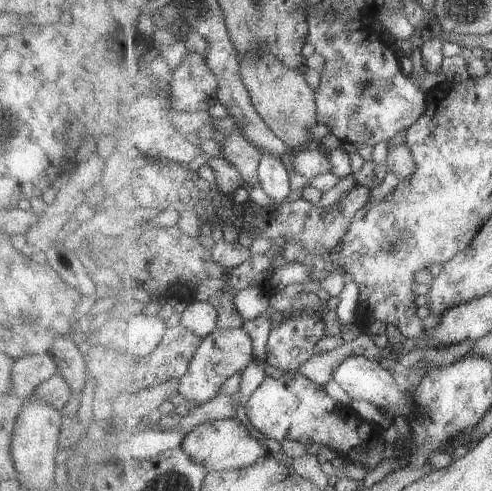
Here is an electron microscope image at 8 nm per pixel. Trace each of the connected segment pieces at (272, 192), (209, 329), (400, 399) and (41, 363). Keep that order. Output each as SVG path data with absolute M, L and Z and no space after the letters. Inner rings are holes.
M264 153L259 182L266 189L269 196L275 200L276 206L290 203L292 172L281 158L273 154Z
M208 301L193 302L182 313L180 324L205 339L218 329L218 310Z
M352 356L346 359L333 374L333 380L338 382L341 387L348 392L353 400L367 400L367 402L380 406L380 410L389 412L394 417L405 416L411 420L416 416L418 406L416 400L406 394L398 387L398 382L394 380L392 372L389 372L380 364L380 361L369 359L368 357Z
M48 354L15 359L11 368L11 392L26 398L52 374L56 374L56 364Z

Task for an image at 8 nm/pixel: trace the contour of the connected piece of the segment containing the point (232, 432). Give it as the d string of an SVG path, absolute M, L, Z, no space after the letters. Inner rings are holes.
M237 418L213 420L197 426L186 437L182 447L187 453L190 453L190 456L193 456L198 464L204 465L209 472L246 469L270 452L263 442L252 437L250 430Z

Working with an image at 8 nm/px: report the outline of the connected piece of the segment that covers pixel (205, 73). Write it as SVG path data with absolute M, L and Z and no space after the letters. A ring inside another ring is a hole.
M190 52L181 65L175 70L175 78L171 83L171 102L176 110L184 112L210 112L214 106L220 105L221 89L216 73L208 66L207 58L199 52Z

